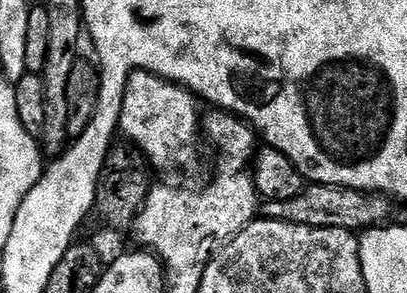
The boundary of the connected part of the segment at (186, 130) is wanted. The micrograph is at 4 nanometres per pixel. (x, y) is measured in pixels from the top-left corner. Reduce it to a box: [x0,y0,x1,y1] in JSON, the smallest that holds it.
[119,71,202,171]

